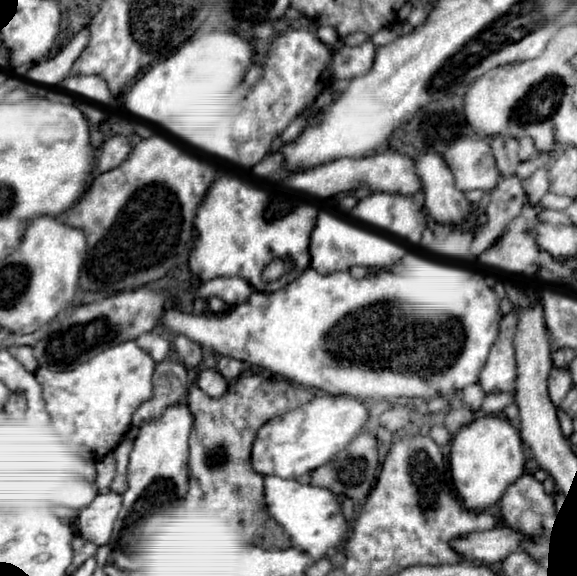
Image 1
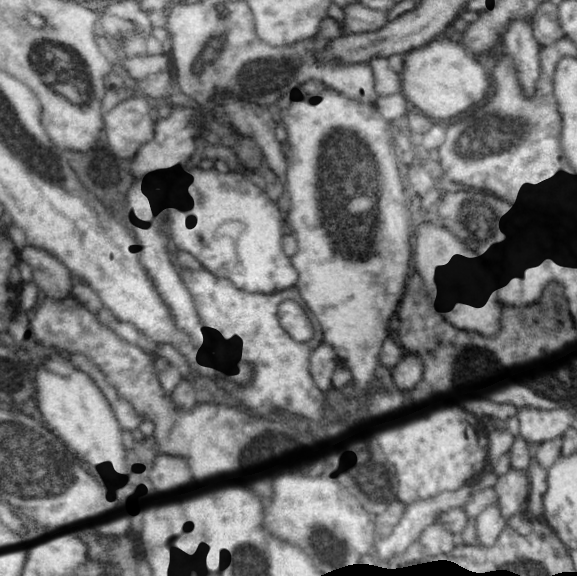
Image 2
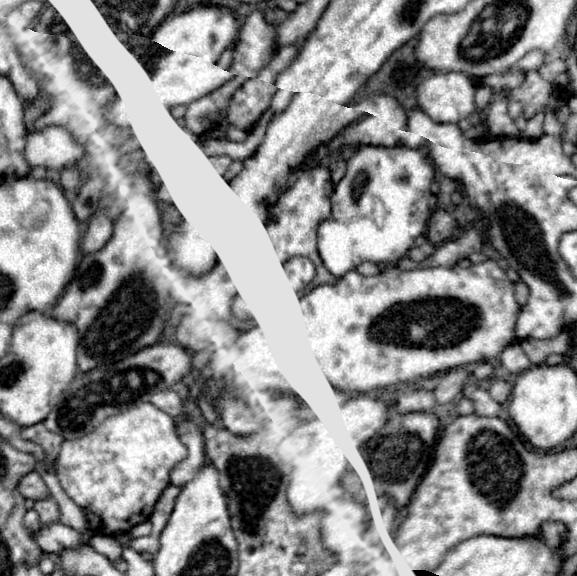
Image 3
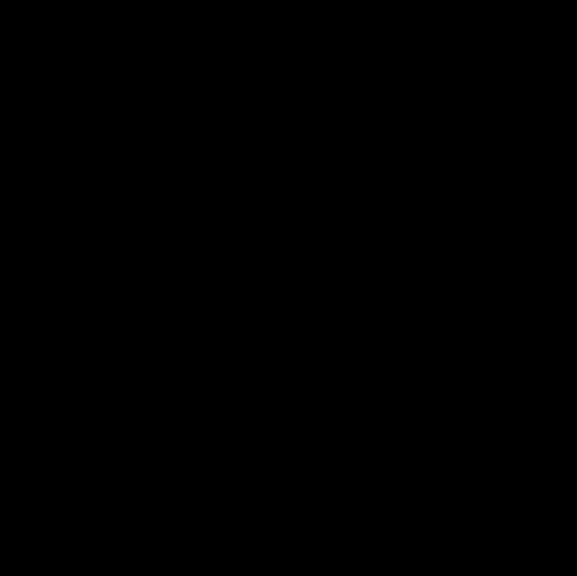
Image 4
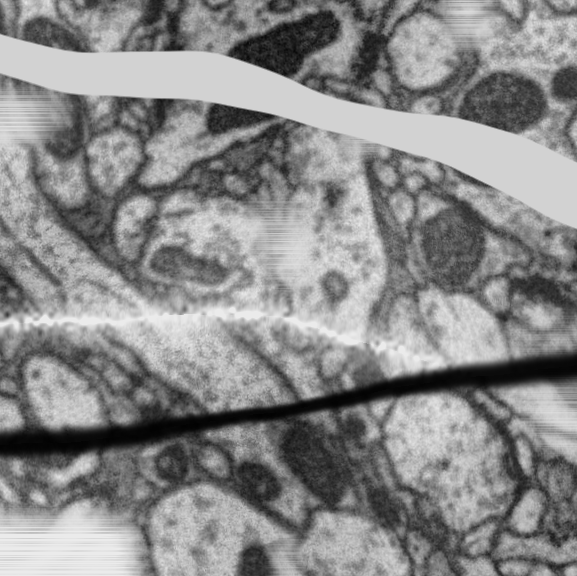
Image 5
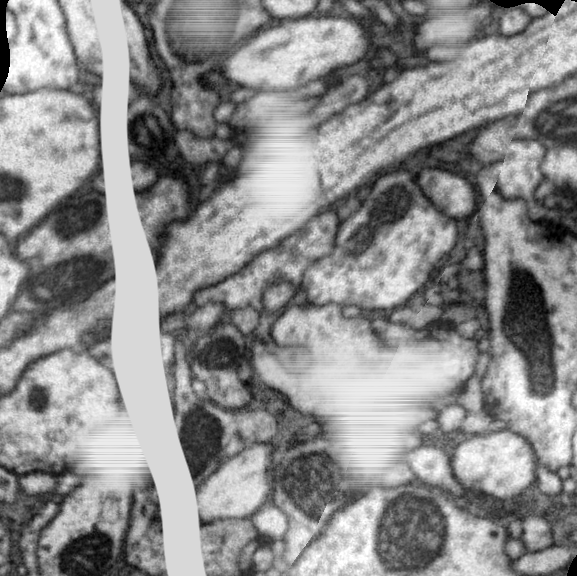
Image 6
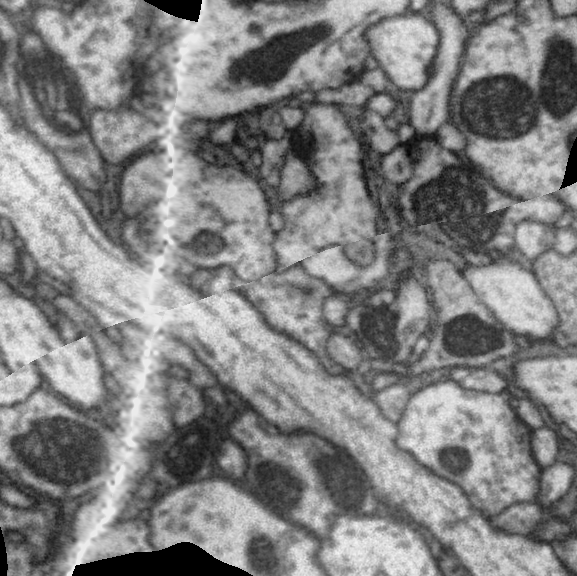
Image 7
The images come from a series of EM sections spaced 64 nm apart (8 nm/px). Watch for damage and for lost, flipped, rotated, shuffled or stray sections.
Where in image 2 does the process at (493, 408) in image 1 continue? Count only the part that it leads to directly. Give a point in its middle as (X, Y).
(387, 82)

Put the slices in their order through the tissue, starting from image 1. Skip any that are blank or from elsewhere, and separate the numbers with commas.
1, 2, 3, 5, 6, 7

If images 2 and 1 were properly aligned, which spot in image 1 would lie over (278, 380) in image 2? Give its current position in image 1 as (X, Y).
(222, 240)

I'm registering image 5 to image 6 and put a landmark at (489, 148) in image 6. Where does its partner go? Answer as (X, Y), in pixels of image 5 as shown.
(81, 197)

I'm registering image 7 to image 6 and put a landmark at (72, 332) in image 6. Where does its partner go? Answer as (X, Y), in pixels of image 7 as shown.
(379, 443)

